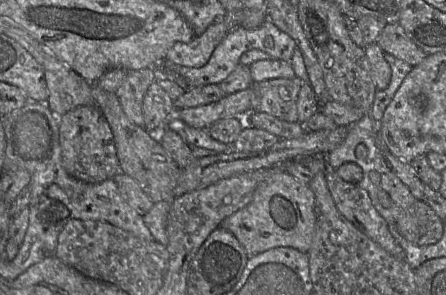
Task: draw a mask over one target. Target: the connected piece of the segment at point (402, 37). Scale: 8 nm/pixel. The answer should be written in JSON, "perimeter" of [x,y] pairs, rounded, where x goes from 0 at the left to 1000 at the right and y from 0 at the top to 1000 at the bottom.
{"perimeter":[[[897,78],[868,81],[843,142],[861,180],[924,220],[942,217],[957,183],[910,115]]]}

